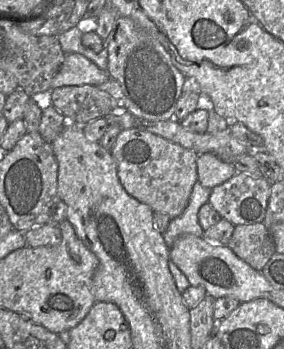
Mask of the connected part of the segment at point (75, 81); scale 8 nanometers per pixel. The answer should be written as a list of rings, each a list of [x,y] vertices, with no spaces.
[[[79,53],[65,54],[64,61],[54,76],[51,89],[66,85],[98,86],[110,79],[107,70],[102,70]]]

